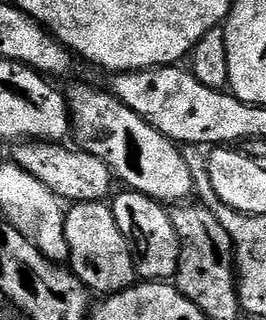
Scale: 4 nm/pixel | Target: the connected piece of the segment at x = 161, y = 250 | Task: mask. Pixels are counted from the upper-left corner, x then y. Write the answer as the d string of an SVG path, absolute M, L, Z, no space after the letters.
M131 191L120 192L124 193L117 192L111 198L110 204L114 219L118 219L118 231L126 235L128 245L132 248L137 278L162 282L175 278L176 268L180 262L180 240L174 231L171 212L152 197Z

